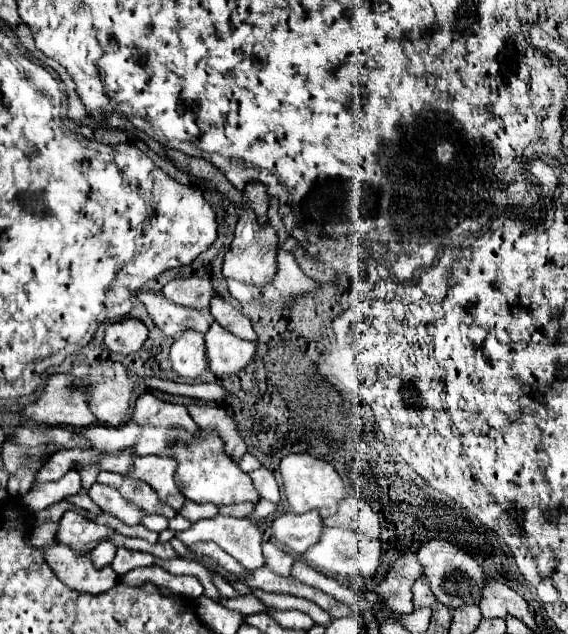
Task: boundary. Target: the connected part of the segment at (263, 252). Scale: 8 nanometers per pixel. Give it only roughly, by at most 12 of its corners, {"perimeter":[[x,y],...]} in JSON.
{"perimeter":[[241,210],[223,276],[267,286],[279,238]]}

